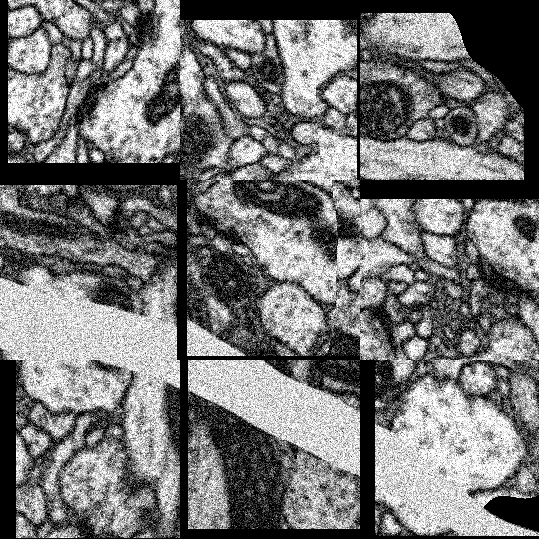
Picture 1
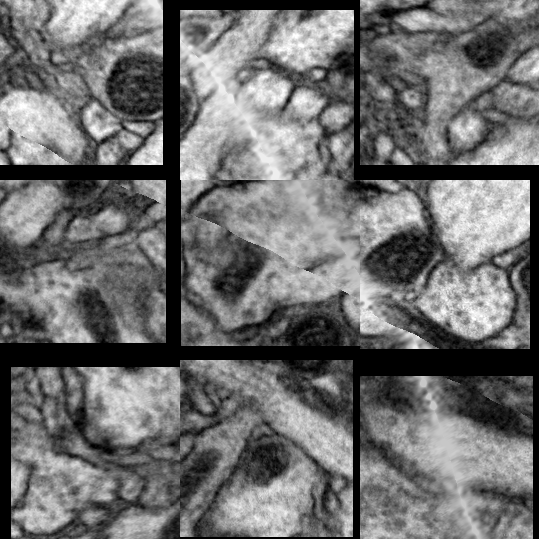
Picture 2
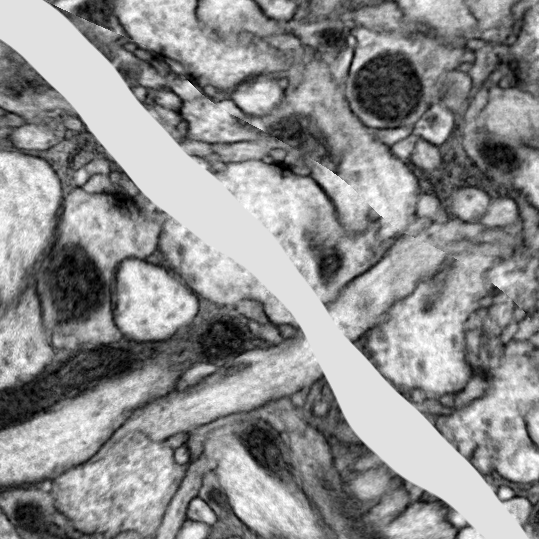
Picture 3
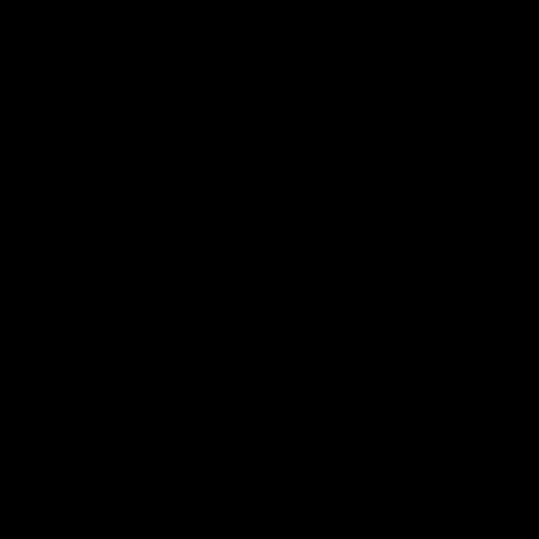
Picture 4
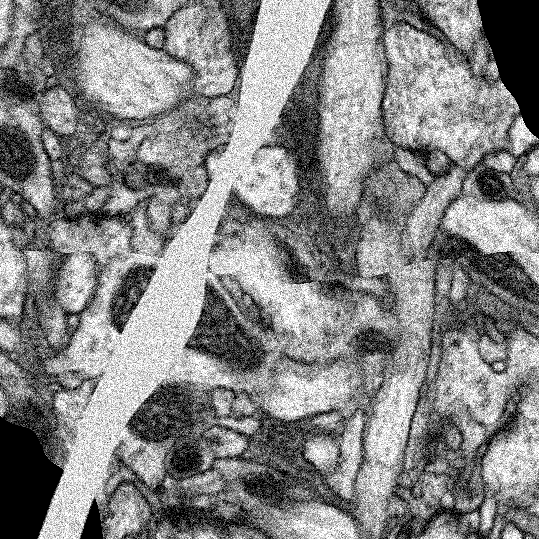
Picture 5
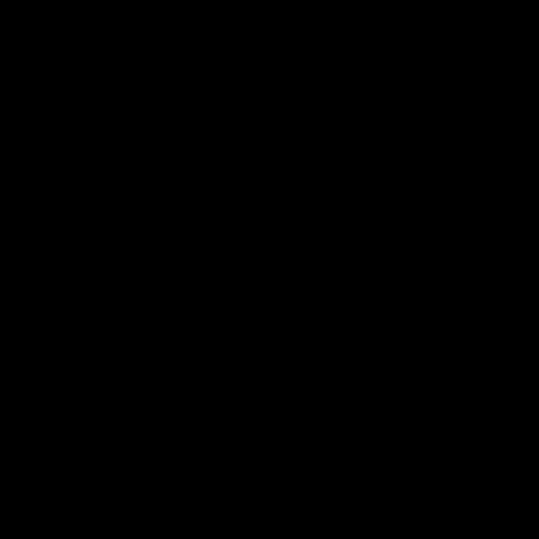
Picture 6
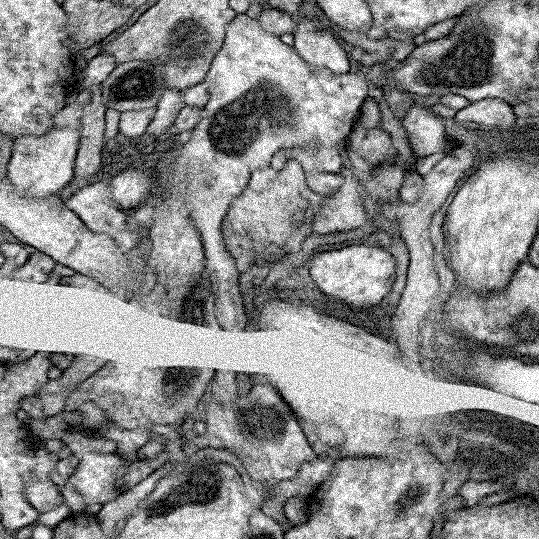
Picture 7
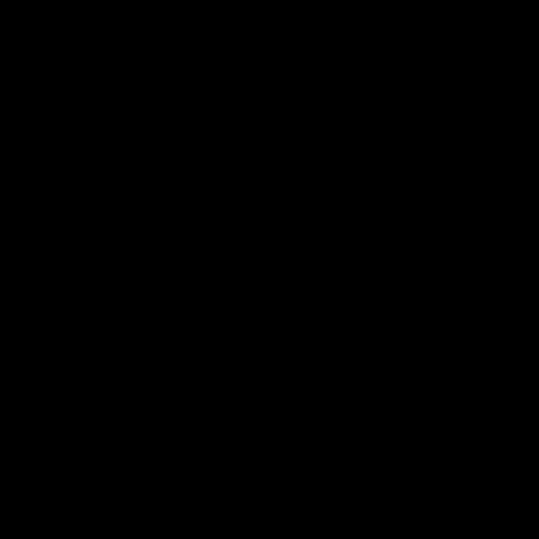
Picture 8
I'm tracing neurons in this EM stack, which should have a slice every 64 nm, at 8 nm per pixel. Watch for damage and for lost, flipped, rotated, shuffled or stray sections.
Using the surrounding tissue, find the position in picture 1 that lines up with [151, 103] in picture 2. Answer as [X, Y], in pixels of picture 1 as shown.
[371, 121]

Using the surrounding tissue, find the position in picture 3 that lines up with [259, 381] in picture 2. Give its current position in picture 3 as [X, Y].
[270, 369]

